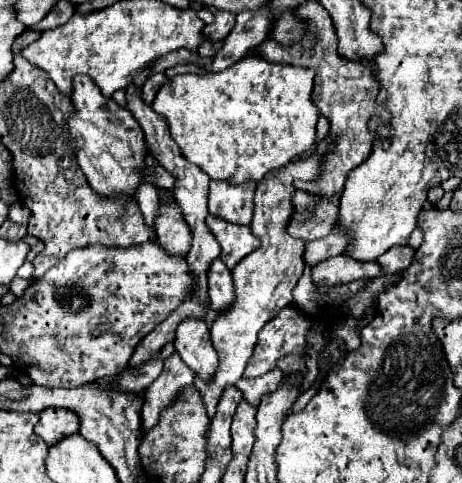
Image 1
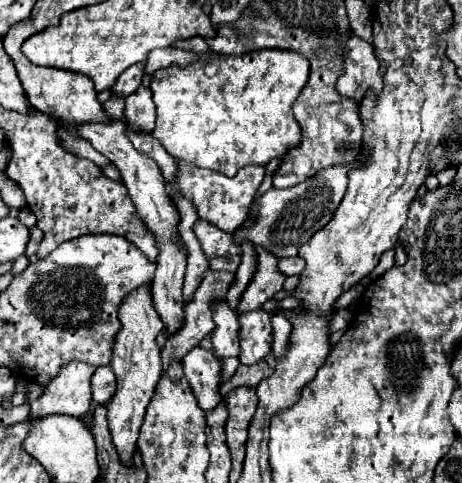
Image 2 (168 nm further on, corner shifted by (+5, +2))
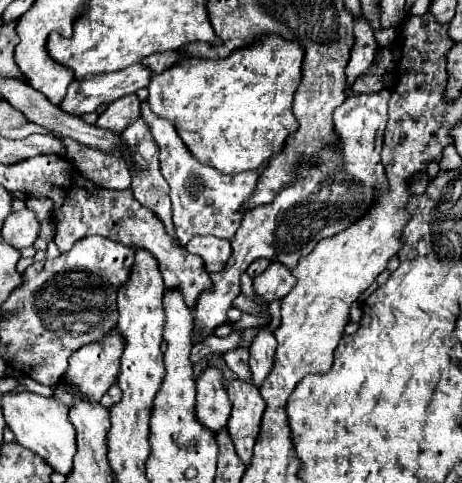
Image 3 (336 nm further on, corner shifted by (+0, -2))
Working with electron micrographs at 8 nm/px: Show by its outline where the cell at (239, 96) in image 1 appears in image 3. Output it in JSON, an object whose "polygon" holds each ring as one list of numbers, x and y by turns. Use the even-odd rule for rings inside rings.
{"polygon":[[266,34,262,40,234,50,228,58,186,58,180,64,172,64,162,74,154,74,148,86,148,104,158,118,168,120,176,128,190,154,202,164,210,164,222,174,260,170,284,148,286,138,298,130,292,102,294,92,302,82,302,60,304,48,298,42]]}

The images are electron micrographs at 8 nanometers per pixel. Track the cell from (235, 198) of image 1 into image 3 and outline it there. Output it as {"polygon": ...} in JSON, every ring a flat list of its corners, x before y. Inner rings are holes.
{"polygon":[[142,102,142,116,150,124,152,136,160,148,160,172,170,184,174,232,180,244,186,246,196,234,212,234,218,238,232,240,246,212,244,202,248,202,250,196,254,196,254,188,258,186,258,178,260,178,258,172,248,170,248,172,230,174,230,176,214,172,212,166,198,162,188,152,188,148,172,128,172,124,152,114,148,102]]}

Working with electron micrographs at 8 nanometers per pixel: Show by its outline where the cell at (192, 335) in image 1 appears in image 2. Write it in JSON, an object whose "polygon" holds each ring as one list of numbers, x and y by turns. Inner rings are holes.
{"polygon":[[197,346,183,358,185,376,203,412,213,410,223,396,219,394,221,384,221,364,215,354]]}

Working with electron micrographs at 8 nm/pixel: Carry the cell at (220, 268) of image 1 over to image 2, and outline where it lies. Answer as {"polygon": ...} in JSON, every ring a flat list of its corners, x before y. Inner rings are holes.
{"polygon":[[227,302,217,304,213,308,213,320,215,320,215,330,213,330,213,352,219,358,231,358,239,356,239,344,237,344,237,314,229,310]]}

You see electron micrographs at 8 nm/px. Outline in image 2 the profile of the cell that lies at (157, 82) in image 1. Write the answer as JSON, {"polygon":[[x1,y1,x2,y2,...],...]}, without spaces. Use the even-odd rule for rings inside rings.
{"polygon":[[141,86,133,96,125,98,123,120,129,128,137,132,153,132,155,128,155,104,151,100,149,88]]}

